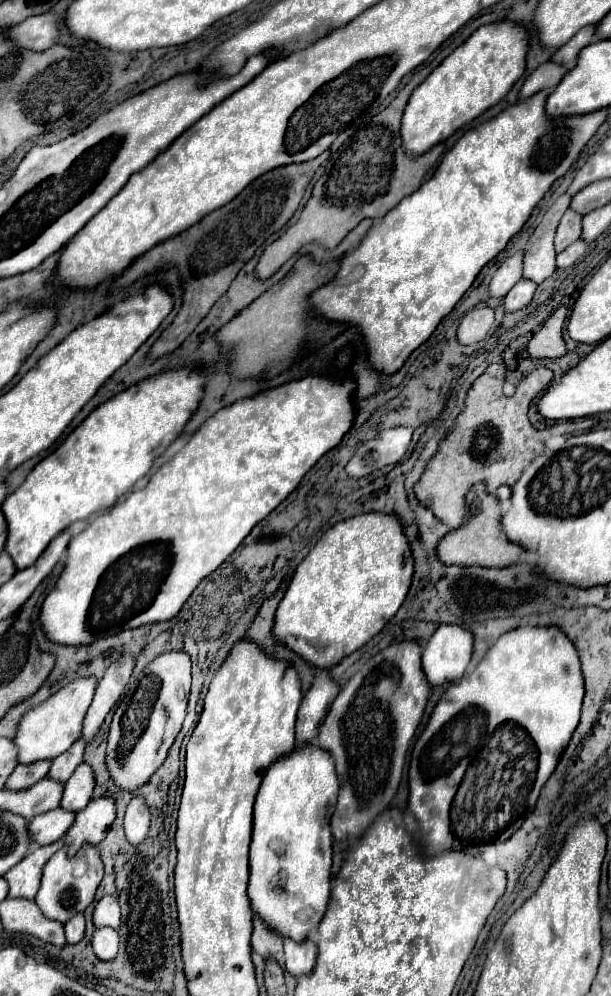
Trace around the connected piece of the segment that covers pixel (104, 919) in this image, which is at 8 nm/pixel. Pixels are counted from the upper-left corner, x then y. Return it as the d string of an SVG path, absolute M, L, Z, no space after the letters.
M103 896L95 904L95 912L93 912L93 924L95 926L117 928L119 918L121 918L121 912L119 912L119 902L115 896Z

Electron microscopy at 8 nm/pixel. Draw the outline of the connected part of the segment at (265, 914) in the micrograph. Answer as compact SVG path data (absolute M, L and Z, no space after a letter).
M311 744L301 750L293 750L287 758L277 760L269 766L253 812L253 836L249 848L249 886L247 896L251 898L251 910L257 914L275 934L303 942L313 926L317 926L327 910L331 892L331 806L337 802L339 780L331 754Z

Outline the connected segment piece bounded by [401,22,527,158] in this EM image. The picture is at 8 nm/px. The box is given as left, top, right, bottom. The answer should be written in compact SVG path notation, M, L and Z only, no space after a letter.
M495 22L475 30L467 42L455 48L425 82L413 90L401 122L403 150L407 150L411 158L417 158L495 106L523 74L525 54L527 34L513 22Z

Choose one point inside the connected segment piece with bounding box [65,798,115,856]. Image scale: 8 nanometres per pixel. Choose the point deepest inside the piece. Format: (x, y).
(91, 824)

